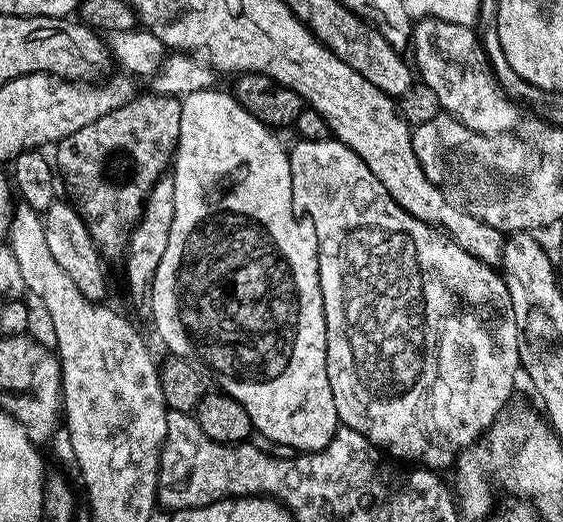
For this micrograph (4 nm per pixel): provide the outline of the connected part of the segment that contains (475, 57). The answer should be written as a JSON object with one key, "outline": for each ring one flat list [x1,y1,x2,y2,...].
{"outline":[[425,17,414,22,411,30,410,52,415,52,413,65,421,76,422,84,433,87,437,91,440,106,452,117,481,134,501,134,514,132,519,121,518,104,509,98,494,75,491,64,485,54,476,30,472,26,461,23,449,23,445,19]]}

